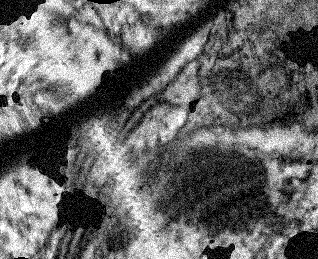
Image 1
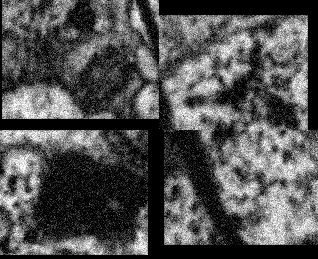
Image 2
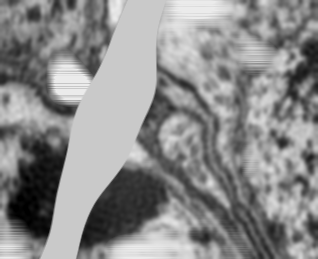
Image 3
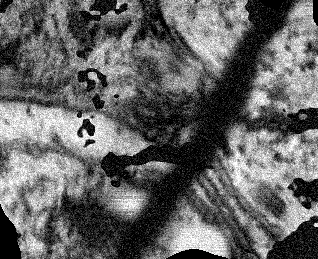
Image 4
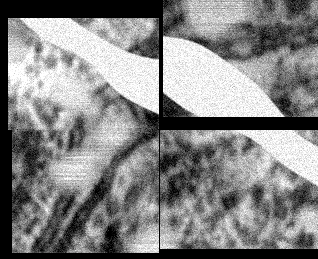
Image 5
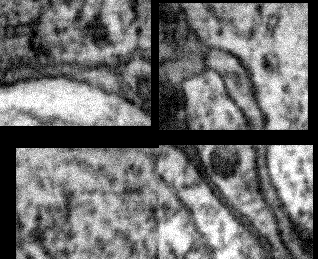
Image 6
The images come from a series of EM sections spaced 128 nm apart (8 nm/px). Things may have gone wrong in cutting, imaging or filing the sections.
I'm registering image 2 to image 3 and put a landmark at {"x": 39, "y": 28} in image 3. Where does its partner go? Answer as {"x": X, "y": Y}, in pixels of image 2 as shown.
{"x": 70, "y": 14}

